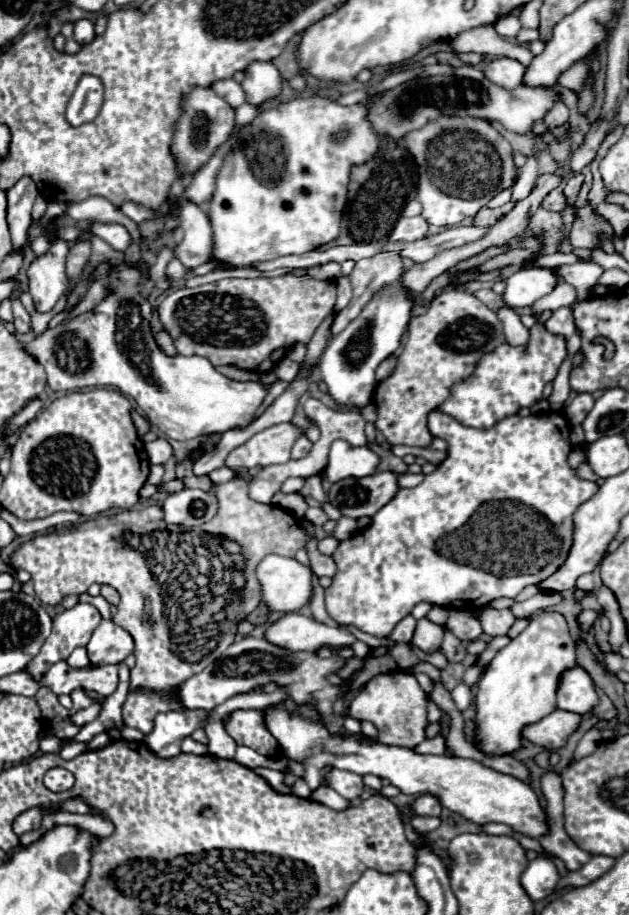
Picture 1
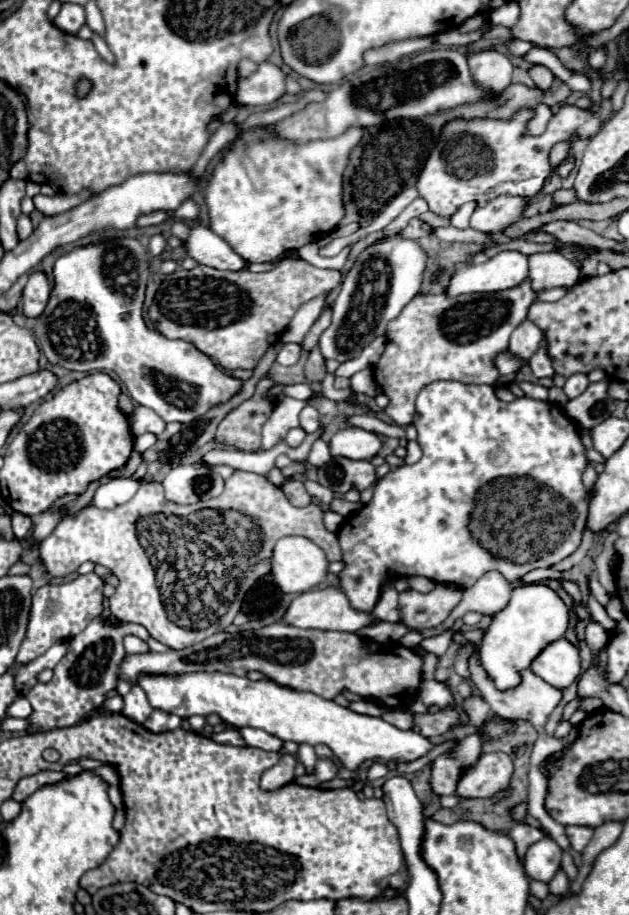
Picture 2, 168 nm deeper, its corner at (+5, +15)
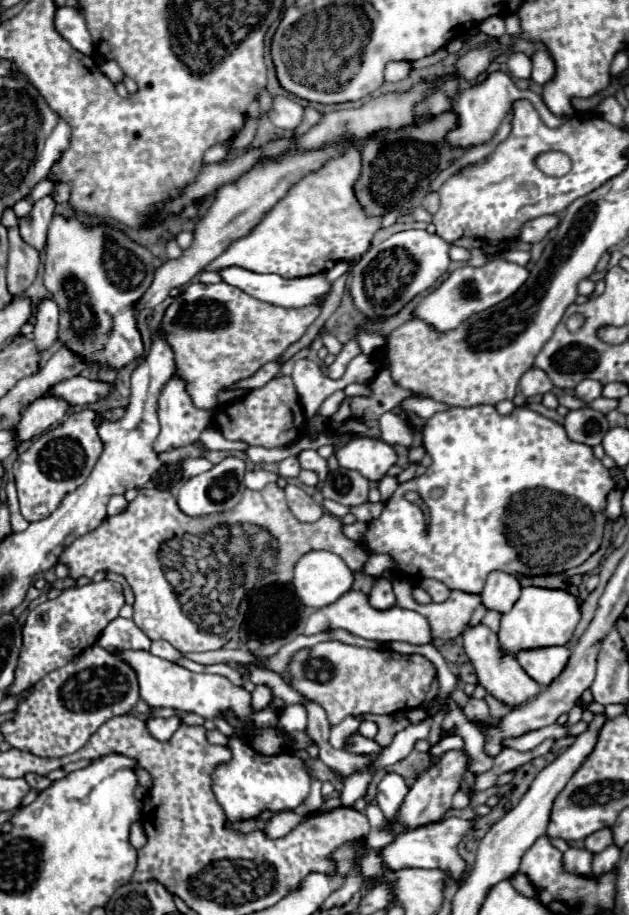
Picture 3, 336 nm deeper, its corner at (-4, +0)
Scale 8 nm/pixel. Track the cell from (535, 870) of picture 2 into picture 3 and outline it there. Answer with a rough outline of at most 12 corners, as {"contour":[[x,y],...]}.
{"contour":[[570,847],[564,869],[578,875],[592,873],[594,855],[588,849]]}

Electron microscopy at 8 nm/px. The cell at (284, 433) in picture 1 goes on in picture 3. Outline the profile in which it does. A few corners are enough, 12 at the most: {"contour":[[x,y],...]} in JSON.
{"contour":[[336,391],[320,405],[320,415],[334,415],[344,391]]}

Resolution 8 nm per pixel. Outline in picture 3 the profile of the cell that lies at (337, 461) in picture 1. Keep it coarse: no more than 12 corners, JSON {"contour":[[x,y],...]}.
{"contour":[[372,437],[336,449],[340,467],[380,481],[398,461],[392,445]]}

